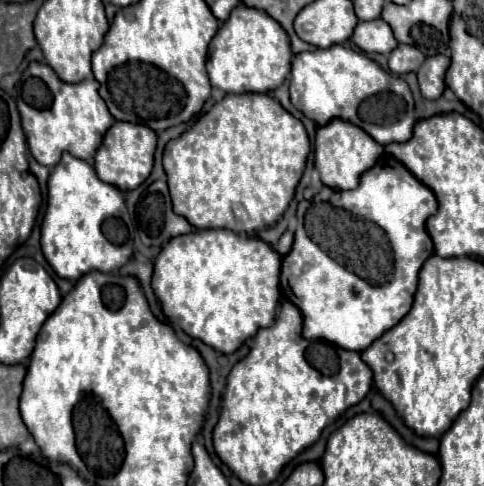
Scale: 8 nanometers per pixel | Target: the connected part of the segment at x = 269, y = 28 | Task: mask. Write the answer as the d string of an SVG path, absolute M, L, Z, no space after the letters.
M239 4L233 8L229 20L221 24L217 36L209 44L207 74L211 86L223 92L243 94L243 92L273 92L279 88L291 70L291 46L287 32L265 12Z

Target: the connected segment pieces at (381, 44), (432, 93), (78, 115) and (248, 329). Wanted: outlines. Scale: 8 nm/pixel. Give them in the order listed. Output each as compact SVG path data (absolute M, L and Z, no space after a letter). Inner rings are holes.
M381 18L371 20L371 22L359 22L351 40L367 54L369 52L389 54L393 48L397 48L397 40L393 36L393 30Z
M443 54L429 56L417 72L421 94L427 100L437 100L445 90L445 72L449 68L449 58Z
M29 64L29 68L23 72L23 86L19 88L17 106L29 150L39 164L51 168L57 164L57 160L61 160L63 152L69 152L87 162L93 160L105 132L115 122L97 88L97 80L65 84L47 64Z
M195 230L163 246L155 260L151 288L169 322L175 322L187 336L205 342L213 350L231 354L257 330L273 324L279 304L279 270L281 256L263 240L231 230Z

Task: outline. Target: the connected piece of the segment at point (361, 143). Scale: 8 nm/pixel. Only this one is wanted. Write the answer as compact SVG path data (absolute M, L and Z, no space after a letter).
M331 120L327 126L321 126L315 136L315 168L321 174L321 182L333 190L357 188L361 172L373 168L381 154L381 144L377 144L367 132L345 120Z

